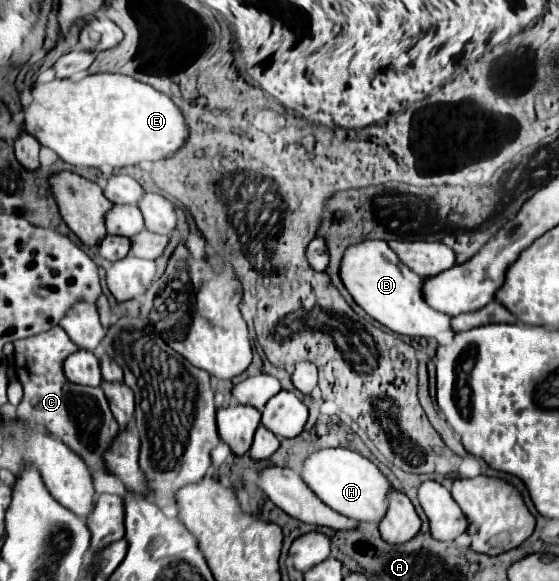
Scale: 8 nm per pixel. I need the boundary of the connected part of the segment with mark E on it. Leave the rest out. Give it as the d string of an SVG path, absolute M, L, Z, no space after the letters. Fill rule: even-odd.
M87 74L81 80L55 78L51 82L35 82L31 94L31 104L23 108L23 124L27 126L27 132L31 132L41 146L55 150L61 160L73 166L111 166L117 170L139 162L153 162L179 150L187 140L187 124L173 100L149 84L137 82L125 74Z

